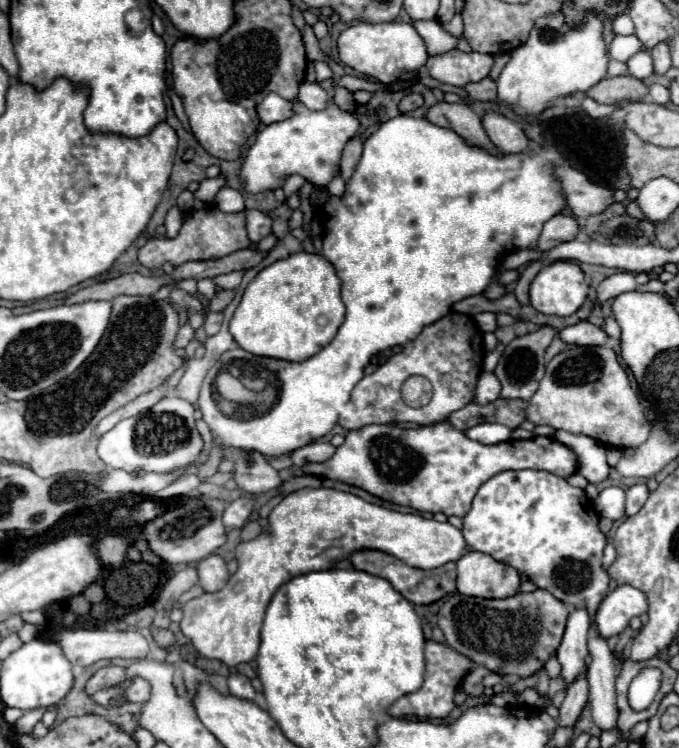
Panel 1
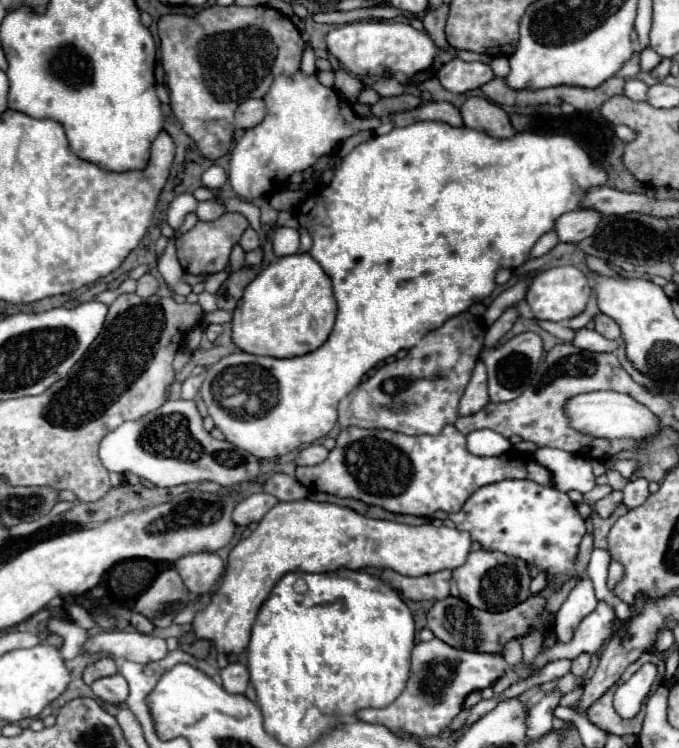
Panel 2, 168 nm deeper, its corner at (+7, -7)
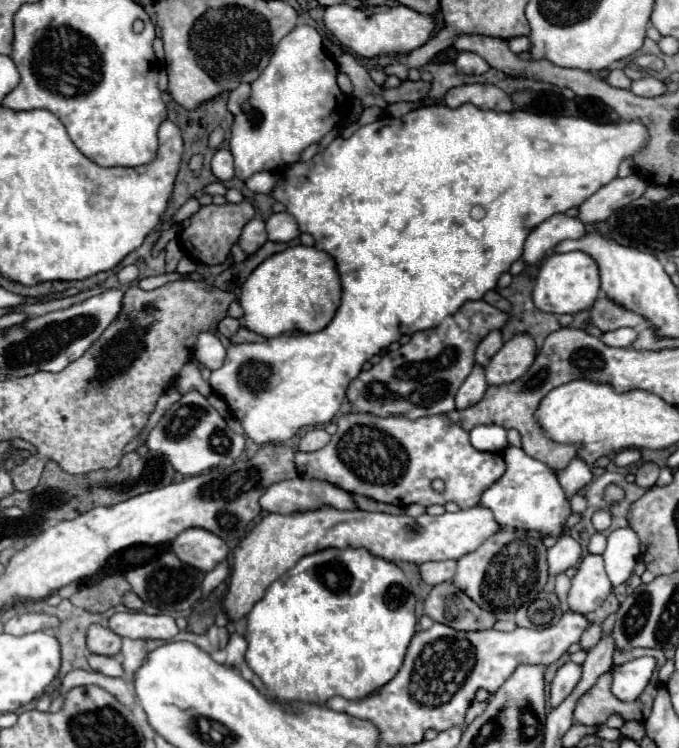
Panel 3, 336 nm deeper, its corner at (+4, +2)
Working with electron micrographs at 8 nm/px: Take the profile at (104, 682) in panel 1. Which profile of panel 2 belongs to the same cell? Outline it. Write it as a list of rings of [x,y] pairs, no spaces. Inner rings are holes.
[[[103,657],[103,659],[99,659],[97,663],[93,663],[85,669],[83,681],[87,685],[91,685],[93,681],[97,681],[101,677],[111,677],[111,675],[117,675],[117,663],[111,657]]]

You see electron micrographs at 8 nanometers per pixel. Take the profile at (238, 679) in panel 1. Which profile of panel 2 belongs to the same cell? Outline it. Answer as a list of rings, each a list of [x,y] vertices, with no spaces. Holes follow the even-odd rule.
[[[229,663],[221,671],[221,681],[223,681],[225,691],[229,691],[229,693],[245,693],[245,689],[249,685],[249,671],[241,663]]]

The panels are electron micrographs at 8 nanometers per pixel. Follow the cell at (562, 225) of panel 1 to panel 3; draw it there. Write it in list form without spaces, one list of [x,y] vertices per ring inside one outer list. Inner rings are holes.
[[[638,174],[626,178],[614,178],[610,184],[600,188],[592,198],[580,206],[578,218],[582,222],[602,222],[612,216],[618,208],[638,200],[648,188],[648,182]]]

